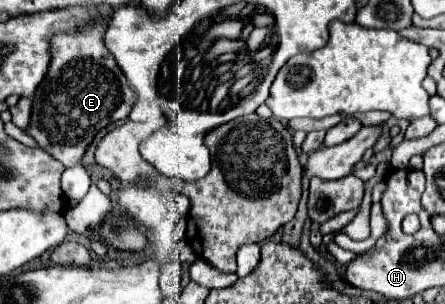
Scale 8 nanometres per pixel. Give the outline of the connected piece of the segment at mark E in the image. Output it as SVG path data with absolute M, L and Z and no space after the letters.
M102 17L98 23L82 27L82 31L60 31L54 35L50 41L50 71L32 99L30 127L26 133L34 137L42 151L50 153L66 167L78 165L94 135L106 125L126 119L134 105L134 93L128 87L122 69L102 43L108 23L110 19Z

